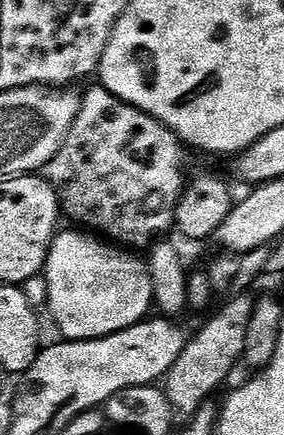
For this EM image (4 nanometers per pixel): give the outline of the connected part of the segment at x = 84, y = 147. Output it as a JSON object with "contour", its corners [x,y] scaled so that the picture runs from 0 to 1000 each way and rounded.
{"contour":[[[331,198],[331,202],[313,202],[303,211],[292,211],[278,262],[264,271],[264,280],[222,326],[222,336],[201,347],[194,363],[165,382],[165,411],[201,441],[201,462],[215,469],[218,490],[232,499],[243,494],[271,513],[261,517],[296,520],[303,526],[324,529],[331,536],[352,538],[359,545],[380,547],[444,572],[496,575],[482,570],[500,570],[500,575],[511,575],[556,547],[577,545],[592,524],[606,526],[613,522],[609,494],[658,421],[658,405],[637,398],[651,386],[648,347],[655,349],[655,343],[644,338],[637,320],[599,294],[556,280],[542,267],[525,267],[504,253],[489,253],[419,225],[405,225],[405,216],[391,216],[370,202]]]}

